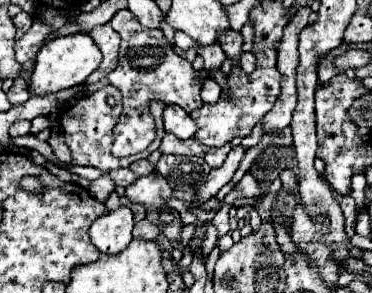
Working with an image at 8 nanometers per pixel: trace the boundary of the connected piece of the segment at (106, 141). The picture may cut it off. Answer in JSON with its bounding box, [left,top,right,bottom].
[60,84,166,172]

